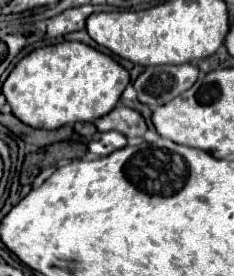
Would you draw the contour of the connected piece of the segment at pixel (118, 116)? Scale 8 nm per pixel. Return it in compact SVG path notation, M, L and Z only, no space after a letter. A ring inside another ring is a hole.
M117 106L115 110L111 110L107 116L99 118L93 122L97 126L99 132L107 132L107 130L117 130L121 134L125 134L127 138L129 136L143 136L147 132L147 122L145 118L127 108L127 106Z

